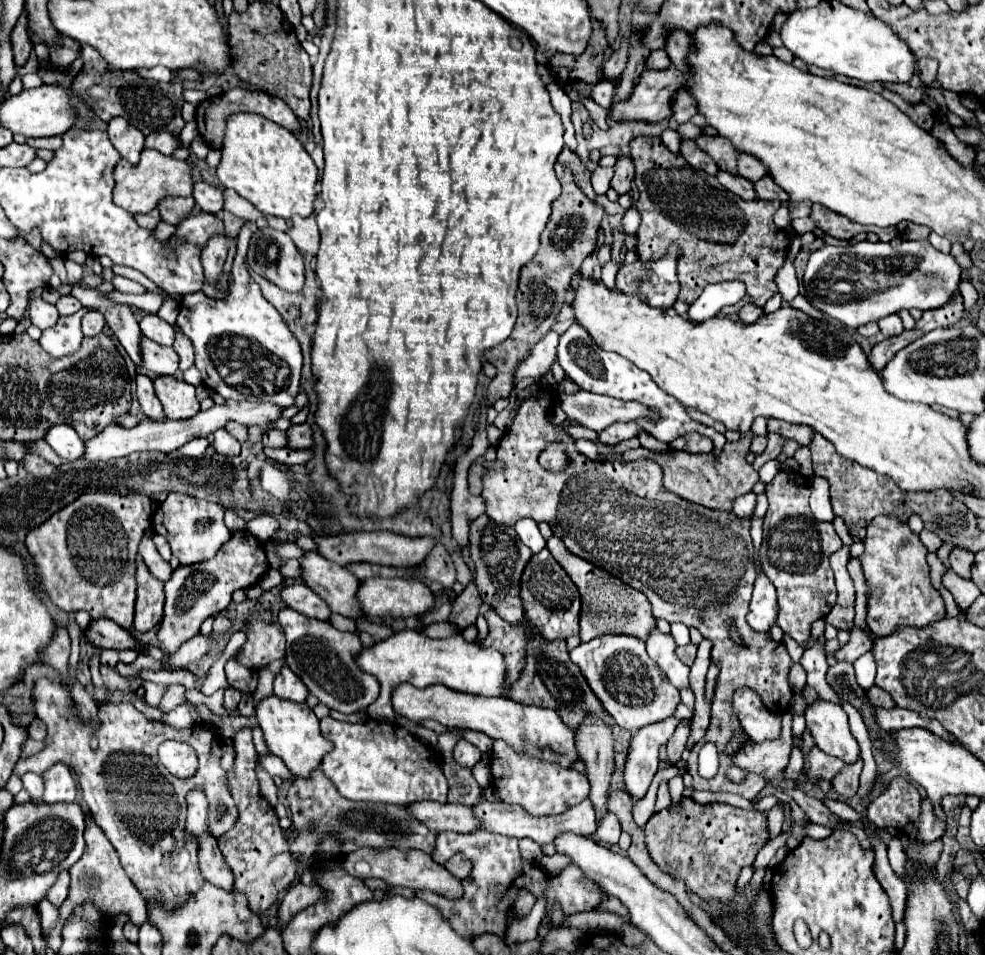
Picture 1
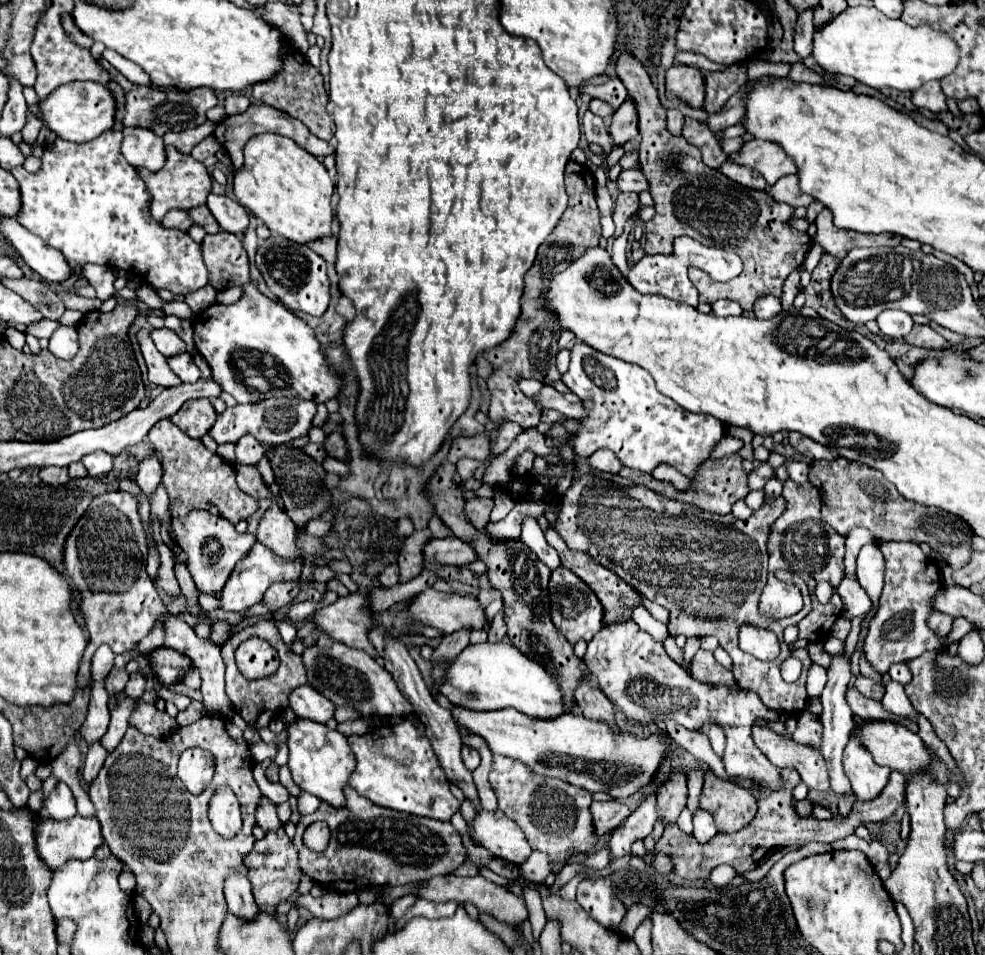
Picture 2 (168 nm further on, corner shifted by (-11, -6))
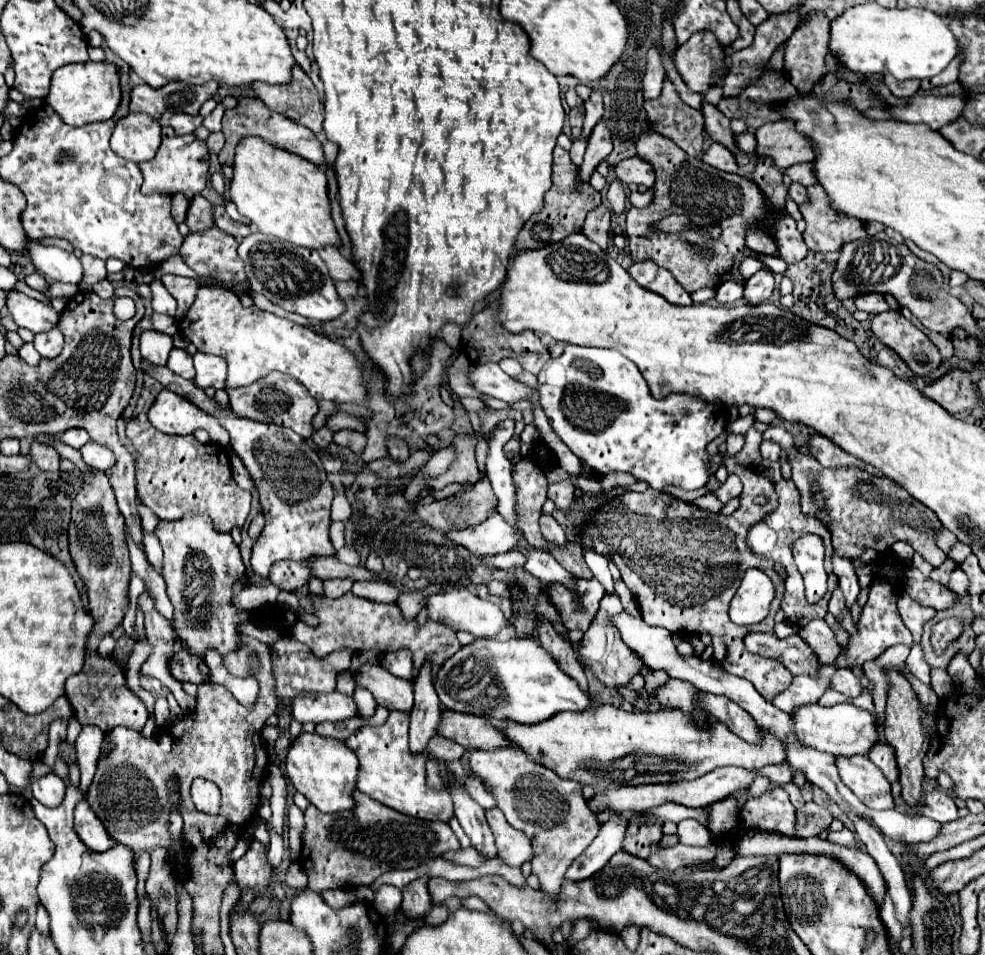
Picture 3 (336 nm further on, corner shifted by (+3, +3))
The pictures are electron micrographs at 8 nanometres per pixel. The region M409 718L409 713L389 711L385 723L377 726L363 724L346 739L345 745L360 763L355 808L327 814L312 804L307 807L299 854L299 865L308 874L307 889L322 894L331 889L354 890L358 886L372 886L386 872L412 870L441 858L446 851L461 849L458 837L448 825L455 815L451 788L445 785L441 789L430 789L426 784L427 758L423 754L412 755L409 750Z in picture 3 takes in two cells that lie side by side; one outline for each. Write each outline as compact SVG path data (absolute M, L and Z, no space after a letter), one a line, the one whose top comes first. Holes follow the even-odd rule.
M389 711L386 722L375 726L375 724L363 724L358 730L353 731L345 745L358 757L360 763L359 776L357 776L357 790L369 795L372 799L382 803L390 809L404 813L413 818L429 822L441 822L448 824L448 821L455 815L453 796L451 788L445 785L441 789L430 789L426 784L426 762L423 754L412 755L409 750L409 725L410 714L402 711Z
M356 790L355 808L336 812L322 813L312 804L305 811L305 826L302 830L303 838L299 854L299 865L308 874L307 889L322 894L326 890L345 889L354 890L355 887L374 884L381 875L394 870L412 870L429 863L446 851L461 849L460 841L450 825L441 822L429 822L399 813Z

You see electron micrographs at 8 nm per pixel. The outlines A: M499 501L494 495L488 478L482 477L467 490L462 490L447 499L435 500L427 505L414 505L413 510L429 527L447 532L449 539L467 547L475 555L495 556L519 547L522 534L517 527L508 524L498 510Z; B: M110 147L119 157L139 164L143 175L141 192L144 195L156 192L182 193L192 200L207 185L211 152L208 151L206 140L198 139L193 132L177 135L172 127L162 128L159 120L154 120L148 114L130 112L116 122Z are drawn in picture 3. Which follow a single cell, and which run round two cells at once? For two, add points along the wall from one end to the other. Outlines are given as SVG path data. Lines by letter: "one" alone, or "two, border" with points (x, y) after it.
A: two, border (496, 512), (474, 526), (449, 530), (447, 532)
B: two, border (163, 128), (160, 132), (161, 139), (155, 154), (150, 160), (138, 163)

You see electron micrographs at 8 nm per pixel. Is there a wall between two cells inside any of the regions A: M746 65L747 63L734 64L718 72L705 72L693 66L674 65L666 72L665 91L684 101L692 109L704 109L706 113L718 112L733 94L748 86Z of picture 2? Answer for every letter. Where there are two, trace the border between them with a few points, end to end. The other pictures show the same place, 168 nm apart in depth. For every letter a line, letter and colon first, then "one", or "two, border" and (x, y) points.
A: two, border (703, 71), (704, 98), (701, 108)

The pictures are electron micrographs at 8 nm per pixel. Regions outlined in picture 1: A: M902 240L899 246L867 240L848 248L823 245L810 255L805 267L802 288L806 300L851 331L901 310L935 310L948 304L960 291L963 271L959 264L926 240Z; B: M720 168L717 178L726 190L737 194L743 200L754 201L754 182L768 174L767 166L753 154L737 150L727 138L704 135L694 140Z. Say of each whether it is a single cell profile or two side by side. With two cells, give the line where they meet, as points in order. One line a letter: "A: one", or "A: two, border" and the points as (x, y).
A: one
B: two, border (720, 170), (723, 169), (738, 174), (753, 183)

